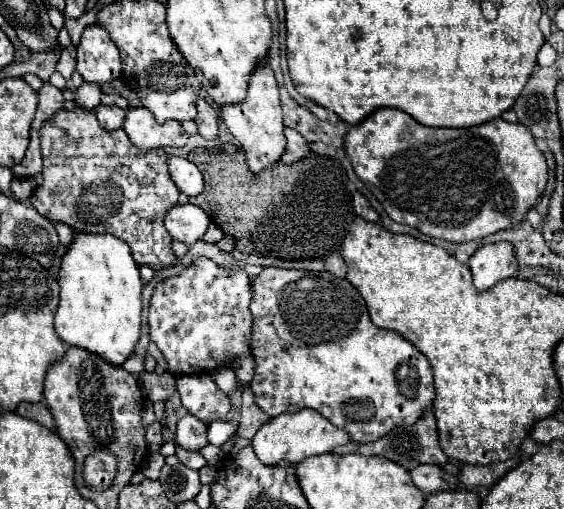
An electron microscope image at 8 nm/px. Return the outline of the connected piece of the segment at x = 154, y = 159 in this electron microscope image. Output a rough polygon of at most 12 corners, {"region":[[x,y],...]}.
{"region":[[91,110],[43,124],[51,222],[123,238],[137,264],[175,264],[163,214],[179,190]]}

